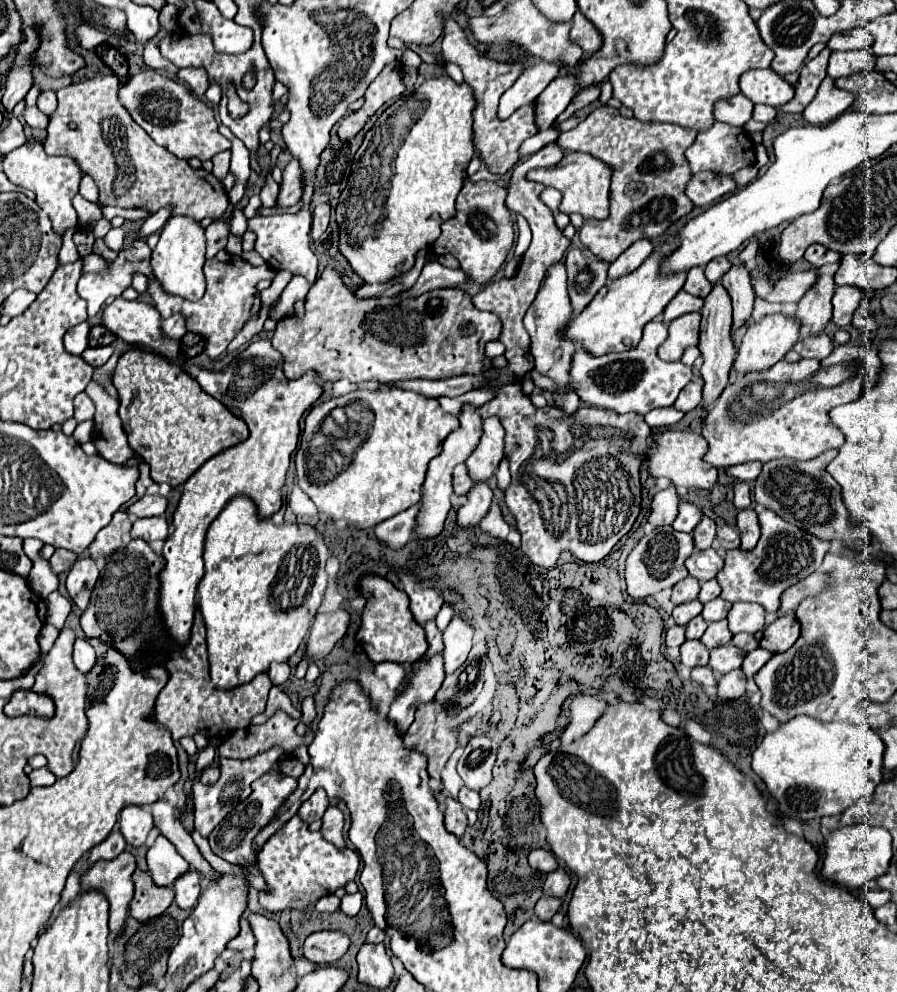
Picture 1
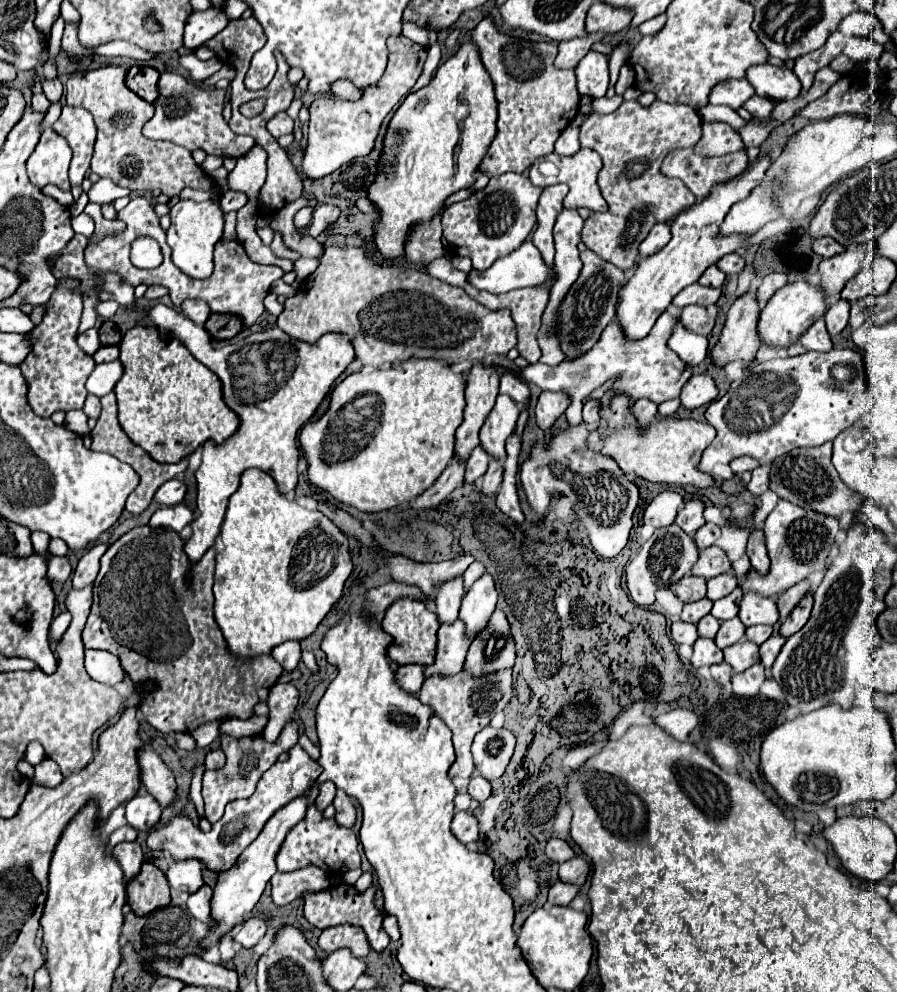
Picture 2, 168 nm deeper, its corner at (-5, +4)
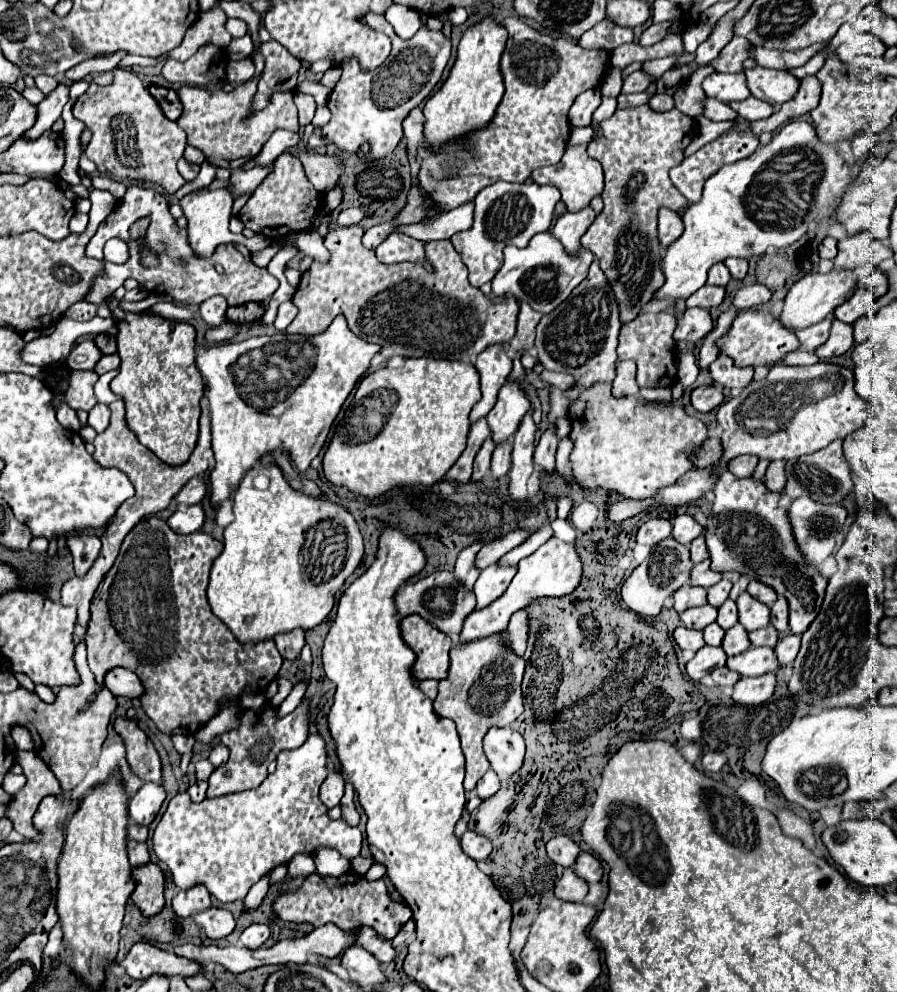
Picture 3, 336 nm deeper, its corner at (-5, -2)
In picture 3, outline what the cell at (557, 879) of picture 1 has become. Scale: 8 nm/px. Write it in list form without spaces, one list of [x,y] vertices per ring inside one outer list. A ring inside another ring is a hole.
[[[582,852],[582,854],[578,856],[578,860],[574,862],[572,870],[574,870],[574,874],[578,874],[580,878],[584,878],[588,884],[600,882],[600,878],[602,878],[600,860],[596,860],[596,858],[594,858],[592,854],[588,854],[588,852]]]

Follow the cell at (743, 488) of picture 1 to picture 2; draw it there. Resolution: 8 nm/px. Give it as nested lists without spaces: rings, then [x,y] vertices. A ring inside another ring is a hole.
[[[762,464],[752,472],[752,480],[748,484],[748,490],[752,496],[760,496],[768,490],[770,484],[770,464]]]

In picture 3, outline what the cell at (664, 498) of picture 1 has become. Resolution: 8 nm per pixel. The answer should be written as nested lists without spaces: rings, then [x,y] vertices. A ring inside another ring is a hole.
[[[650,518],[646,520],[638,532],[636,532],[636,542],[640,544],[648,544],[648,546],[654,546],[658,544],[660,540],[668,538],[672,532],[672,522],[666,520],[666,518]]]

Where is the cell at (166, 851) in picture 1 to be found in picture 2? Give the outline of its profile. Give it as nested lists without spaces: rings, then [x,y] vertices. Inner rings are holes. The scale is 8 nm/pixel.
[[[184,860],[184,862],[172,862],[166,872],[170,888],[178,892],[194,894],[200,886],[204,886],[202,880],[202,864],[198,860]]]

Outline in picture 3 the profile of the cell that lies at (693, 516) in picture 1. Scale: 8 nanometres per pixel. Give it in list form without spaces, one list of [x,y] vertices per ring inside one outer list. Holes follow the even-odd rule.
[[[680,514],[674,518],[674,528],[672,534],[680,544],[690,544],[694,538],[698,538],[700,534],[704,534],[704,526],[700,526],[690,514]]]

